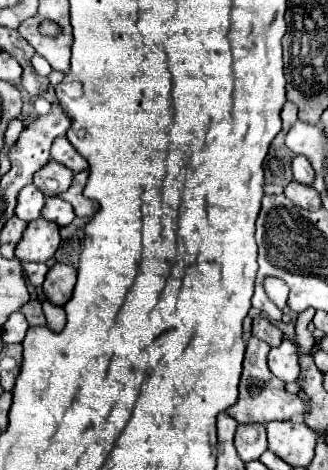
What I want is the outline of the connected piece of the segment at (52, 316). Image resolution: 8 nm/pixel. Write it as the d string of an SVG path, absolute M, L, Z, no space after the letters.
M43 301L43 313L45 313L45 319L47 319L47 327L55 333L59 333L65 325L65 311L63 307L57 307L49 301Z

